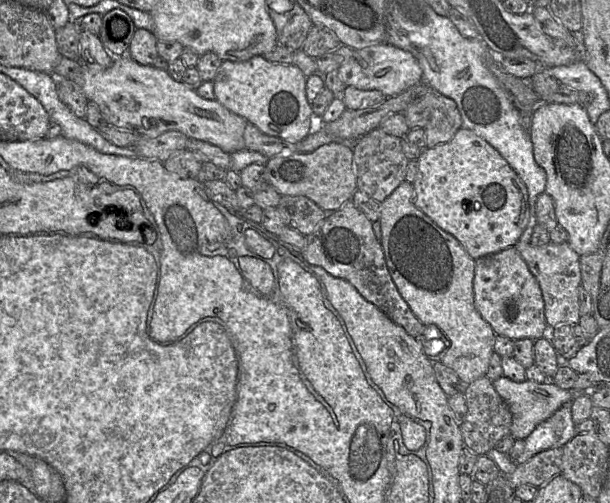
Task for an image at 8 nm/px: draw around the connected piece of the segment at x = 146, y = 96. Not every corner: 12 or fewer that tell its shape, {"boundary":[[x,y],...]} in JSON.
{"boundary":[[125,55],[67,77],[109,125],[229,154],[246,119]]}

